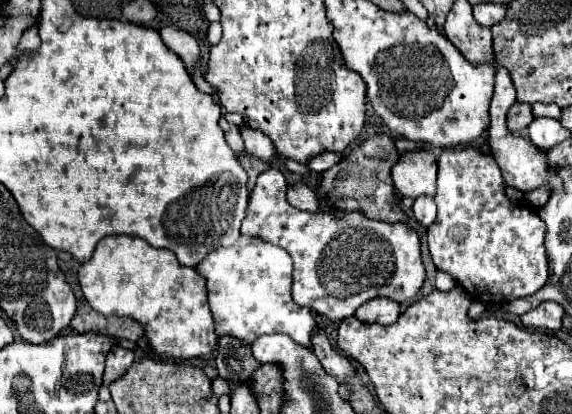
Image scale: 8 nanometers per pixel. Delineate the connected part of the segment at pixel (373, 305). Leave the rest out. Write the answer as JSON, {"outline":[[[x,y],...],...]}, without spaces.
{"outline":[[[372,298],[370,302],[364,302],[356,310],[356,318],[364,322],[376,322],[376,324],[394,324],[400,316],[400,304],[390,298]]]}

